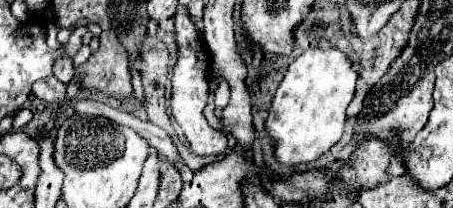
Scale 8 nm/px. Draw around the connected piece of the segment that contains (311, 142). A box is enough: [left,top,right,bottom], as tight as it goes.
[264,48,356,168]

